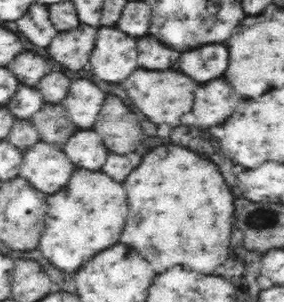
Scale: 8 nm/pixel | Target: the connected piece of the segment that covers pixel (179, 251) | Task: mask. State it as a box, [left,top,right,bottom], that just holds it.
[121,145,233,273]

